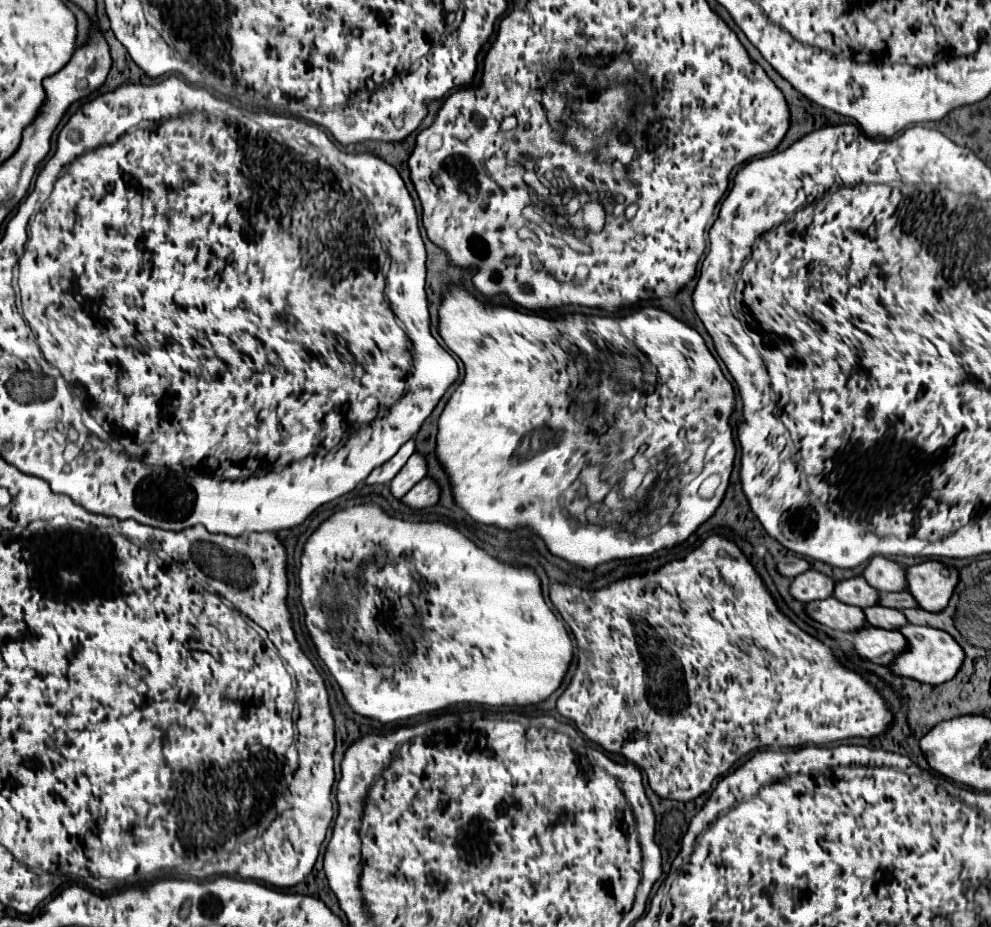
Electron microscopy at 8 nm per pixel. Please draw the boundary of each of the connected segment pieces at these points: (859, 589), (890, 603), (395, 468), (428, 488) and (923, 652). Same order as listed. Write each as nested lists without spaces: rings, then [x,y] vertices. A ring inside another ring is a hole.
[[[852,577],[846,581],[838,581],[834,585],[832,595],[842,603],[854,605],[860,609],[876,605],[876,599],[878,599],[878,591],[872,591],[872,587],[868,587],[868,583],[864,583],[864,577]]]
[[[900,591],[900,593],[880,593],[878,605],[882,607],[894,607],[894,609],[908,609],[908,607],[916,607],[916,601],[912,601],[912,595],[908,595],[908,591]]]
[[[404,443],[404,447],[400,447],[400,451],[394,455],[394,459],[390,459],[388,463],[384,463],[382,467],[378,467],[376,471],[372,471],[366,479],[366,485],[378,485],[378,483],[390,483],[396,473],[406,465],[408,457],[414,453],[414,443]]]
[[[424,477],[416,487],[412,487],[412,489],[402,497],[402,503],[408,505],[410,509],[424,509],[424,507],[436,505],[438,497],[440,497],[438,483],[432,481],[430,477]]]
[[[904,625],[900,627],[900,633],[908,639],[906,651],[902,651],[894,663],[890,665],[890,673],[904,679],[914,679],[918,683],[926,685],[940,685],[956,675],[964,661],[962,647],[944,631],[930,629],[930,627],[916,627],[916,625]]]

